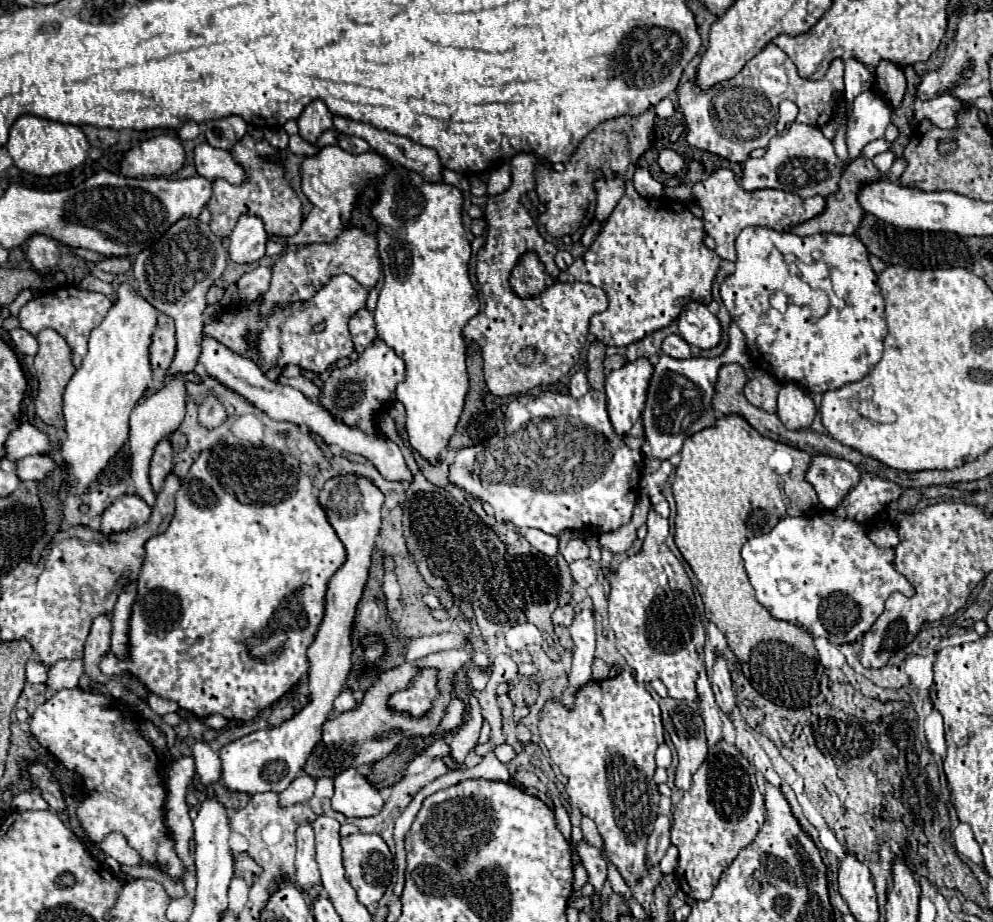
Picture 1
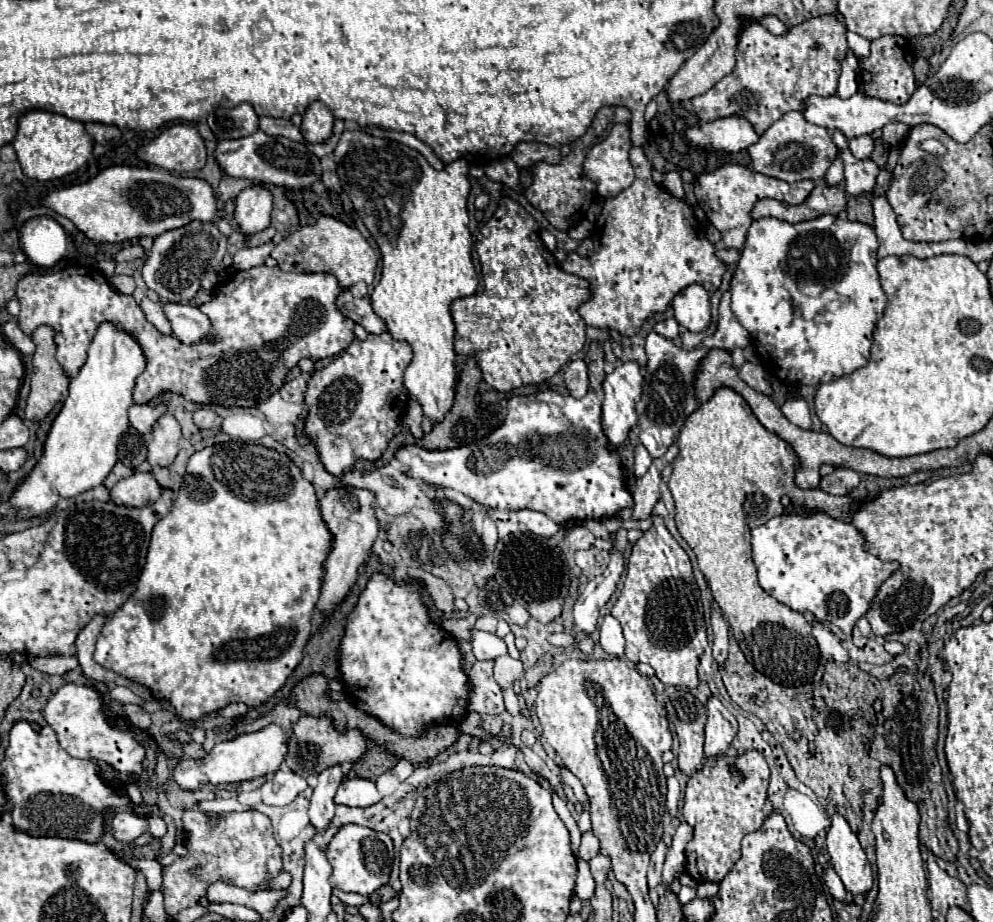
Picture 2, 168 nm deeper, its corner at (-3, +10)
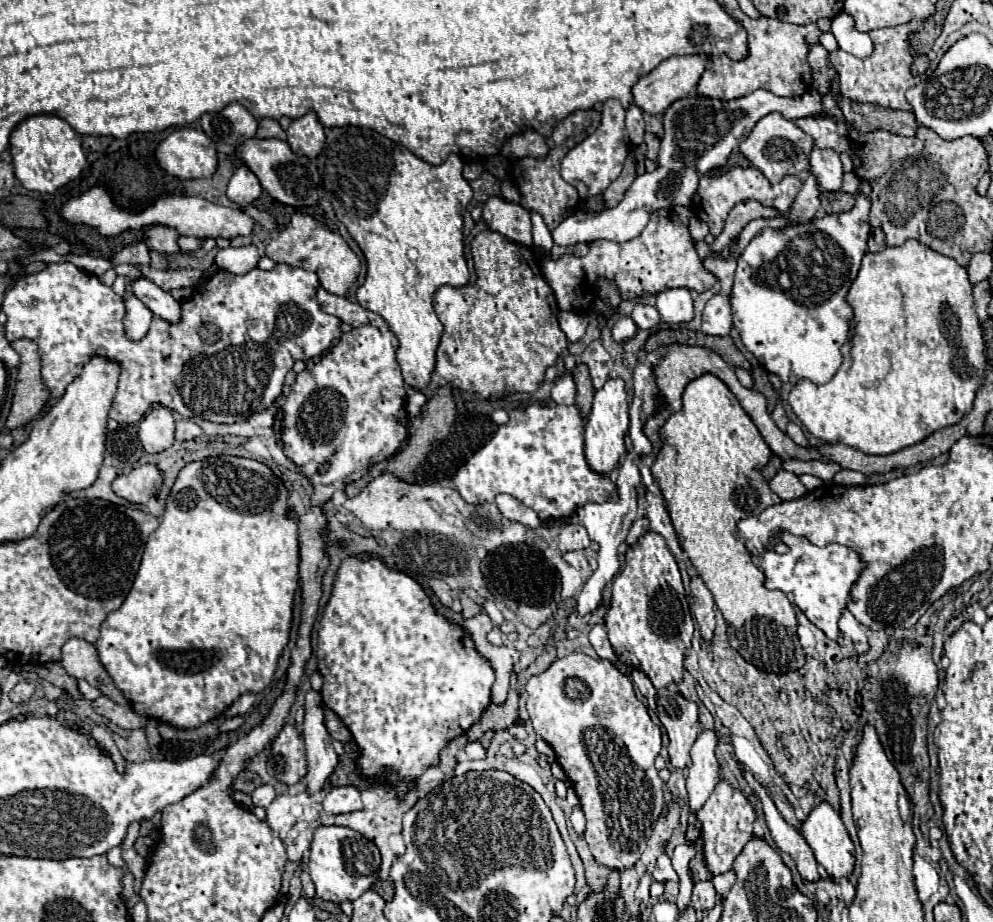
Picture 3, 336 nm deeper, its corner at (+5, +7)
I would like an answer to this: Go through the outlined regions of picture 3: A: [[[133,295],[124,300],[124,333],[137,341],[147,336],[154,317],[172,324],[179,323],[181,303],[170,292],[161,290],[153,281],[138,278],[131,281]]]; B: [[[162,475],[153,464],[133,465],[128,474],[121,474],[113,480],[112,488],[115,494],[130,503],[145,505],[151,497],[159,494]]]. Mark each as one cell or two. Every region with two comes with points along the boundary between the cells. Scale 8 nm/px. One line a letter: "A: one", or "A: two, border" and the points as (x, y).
A: two, border (133, 294), (145, 305), (154, 316)
B: one

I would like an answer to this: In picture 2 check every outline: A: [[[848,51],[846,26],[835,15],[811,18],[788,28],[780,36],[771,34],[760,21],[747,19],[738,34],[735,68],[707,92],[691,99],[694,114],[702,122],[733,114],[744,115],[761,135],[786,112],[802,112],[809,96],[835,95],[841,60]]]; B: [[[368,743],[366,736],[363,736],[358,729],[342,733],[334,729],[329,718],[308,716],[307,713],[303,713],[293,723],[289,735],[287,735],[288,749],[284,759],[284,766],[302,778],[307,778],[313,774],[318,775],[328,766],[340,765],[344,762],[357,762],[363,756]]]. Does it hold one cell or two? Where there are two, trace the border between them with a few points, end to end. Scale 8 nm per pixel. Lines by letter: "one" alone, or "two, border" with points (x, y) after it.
A: one
B: one

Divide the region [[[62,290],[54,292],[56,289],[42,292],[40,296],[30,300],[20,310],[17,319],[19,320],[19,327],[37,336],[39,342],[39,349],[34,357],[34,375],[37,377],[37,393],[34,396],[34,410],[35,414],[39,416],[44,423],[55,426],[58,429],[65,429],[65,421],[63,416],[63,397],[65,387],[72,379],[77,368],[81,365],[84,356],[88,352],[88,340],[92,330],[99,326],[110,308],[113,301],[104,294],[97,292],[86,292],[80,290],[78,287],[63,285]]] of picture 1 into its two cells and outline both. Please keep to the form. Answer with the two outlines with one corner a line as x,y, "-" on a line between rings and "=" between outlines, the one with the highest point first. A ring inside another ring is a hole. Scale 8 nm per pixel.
63,285
62,290
54,292
56,289
42,292
40,296
30,300
20,310
17,319
19,327
30,332
32,335
44,330
44,328
52,328
56,330
60,336
66,339
66,343
72,348
73,364
77,369
88,352
88,340
92,330
99,326
110,308
113,301
104,294
97,292
86,292
78,287
=
44,328
37,334
39,349
34,357
34,375
37,377
37,393
34,396
35,414
39,416
44,423
55,426
58,429
65,429
63,416
63,397
65,387
72,379
76,368
73,364
72,348
56,330

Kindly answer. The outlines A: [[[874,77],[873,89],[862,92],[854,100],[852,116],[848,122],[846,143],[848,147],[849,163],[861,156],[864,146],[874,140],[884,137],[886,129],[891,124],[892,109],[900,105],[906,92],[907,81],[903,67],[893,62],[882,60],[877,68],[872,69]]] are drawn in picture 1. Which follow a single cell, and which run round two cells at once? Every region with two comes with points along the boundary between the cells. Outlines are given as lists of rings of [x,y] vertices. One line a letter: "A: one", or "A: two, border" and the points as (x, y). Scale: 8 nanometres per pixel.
A: two, border (871, 90), (878, 94), (891, 109)

